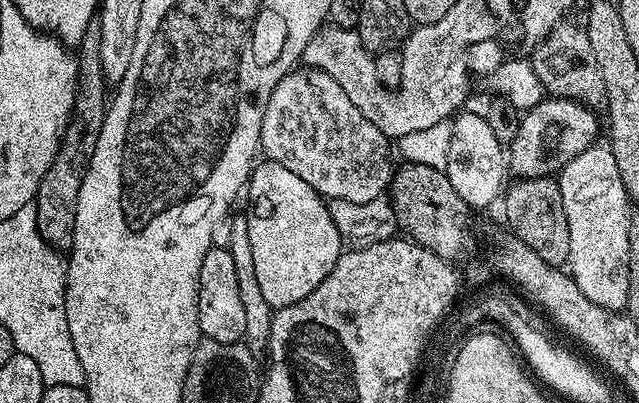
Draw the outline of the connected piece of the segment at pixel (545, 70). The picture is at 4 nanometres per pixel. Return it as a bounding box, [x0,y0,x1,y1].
[529,19,607,111]

